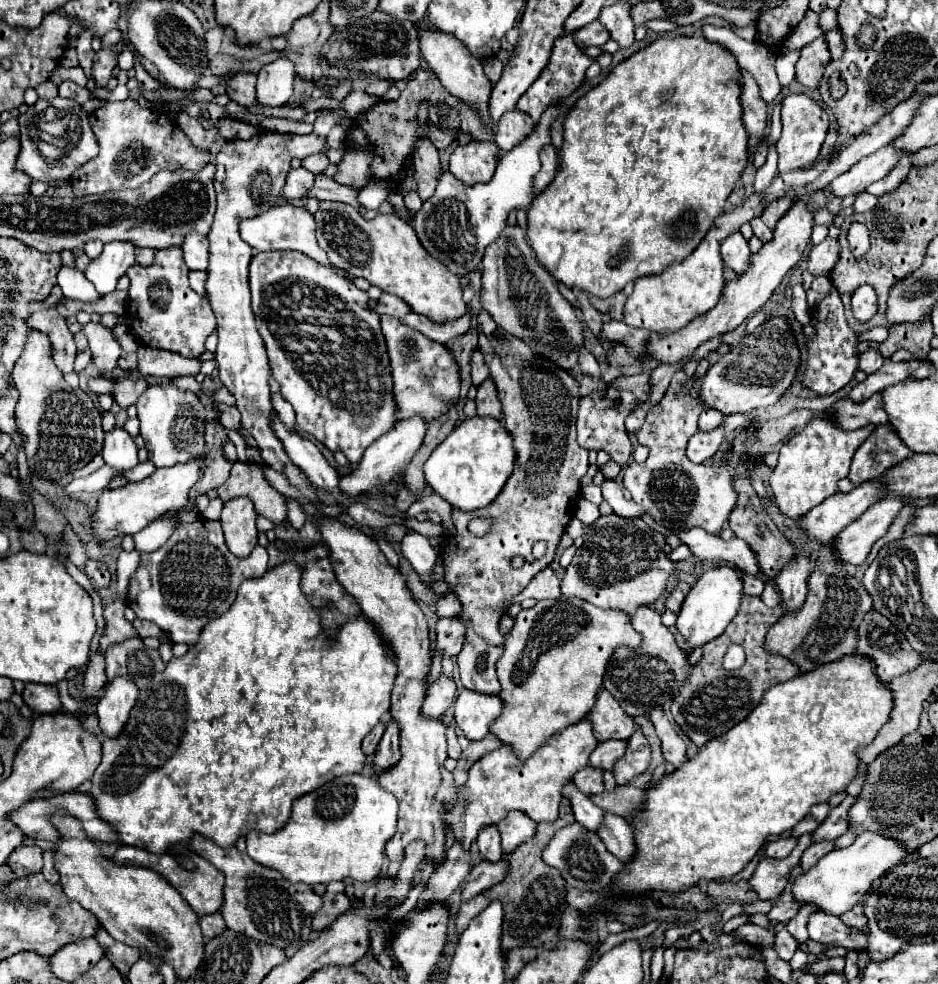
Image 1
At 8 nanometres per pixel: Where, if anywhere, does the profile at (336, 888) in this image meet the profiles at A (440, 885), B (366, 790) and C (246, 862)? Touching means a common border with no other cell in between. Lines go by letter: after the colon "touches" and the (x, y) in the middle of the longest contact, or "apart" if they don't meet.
A: apart
B: touches (333, 881)
C: touches (315, 914)

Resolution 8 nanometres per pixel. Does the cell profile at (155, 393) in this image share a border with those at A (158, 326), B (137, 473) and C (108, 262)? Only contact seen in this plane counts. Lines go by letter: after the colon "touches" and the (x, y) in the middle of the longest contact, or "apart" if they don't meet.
A: apart
B: touches (152, 462)
C: apart

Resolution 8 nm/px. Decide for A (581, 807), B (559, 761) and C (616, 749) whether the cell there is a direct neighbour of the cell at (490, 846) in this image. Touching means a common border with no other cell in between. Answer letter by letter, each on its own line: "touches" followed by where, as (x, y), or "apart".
A: apart
B: touches (483, 827)
C: apart

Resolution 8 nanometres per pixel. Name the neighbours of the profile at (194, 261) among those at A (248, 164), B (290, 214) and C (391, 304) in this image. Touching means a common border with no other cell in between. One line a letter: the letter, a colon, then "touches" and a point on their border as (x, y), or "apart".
A: touches (209, 253)
B: apart
C: apart

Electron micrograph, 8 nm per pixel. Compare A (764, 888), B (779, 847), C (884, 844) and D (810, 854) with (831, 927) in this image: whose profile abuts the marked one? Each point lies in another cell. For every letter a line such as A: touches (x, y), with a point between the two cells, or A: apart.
A: apart
B: apart
C: touches (828, 913)
D: apart

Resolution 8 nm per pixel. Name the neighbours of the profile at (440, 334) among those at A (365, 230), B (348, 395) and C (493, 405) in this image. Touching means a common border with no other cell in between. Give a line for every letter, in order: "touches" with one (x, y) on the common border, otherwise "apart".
A: touches (439, 321)
B: apart
C: apart

